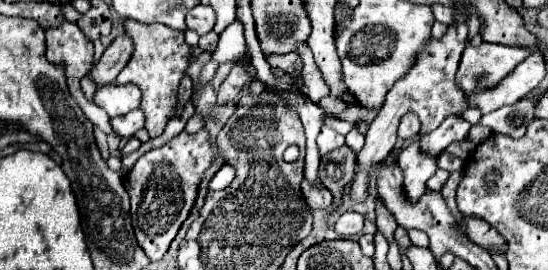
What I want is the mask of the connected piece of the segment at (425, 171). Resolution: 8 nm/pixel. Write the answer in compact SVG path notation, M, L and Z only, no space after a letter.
M412 142L400 152L396 164L404 174L402 188L406 188L406 196L410 196L410 200L418 200L426 190L426 180L436 172L436 158L422 154L420 144Z

